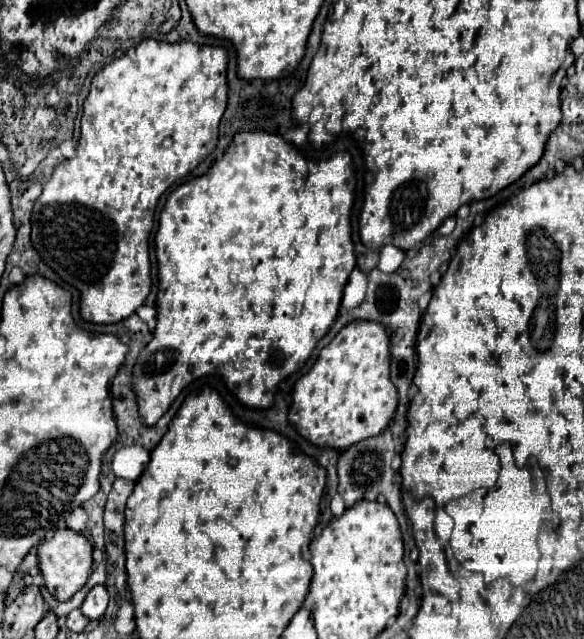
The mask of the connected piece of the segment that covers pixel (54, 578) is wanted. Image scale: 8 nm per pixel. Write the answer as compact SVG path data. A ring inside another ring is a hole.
M57 529L49 541L43 541L39 545L37 555L39 555L41 575L45 577L45 587L59 601L73 597L87 583L87 579L93 571L93 545L85 535L81 535L73 529Z

